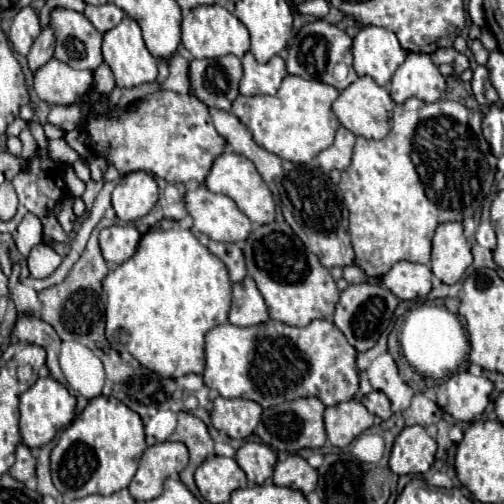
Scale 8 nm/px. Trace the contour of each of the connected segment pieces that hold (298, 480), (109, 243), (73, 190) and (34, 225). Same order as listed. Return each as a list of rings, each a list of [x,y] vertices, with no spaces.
[[[290,455],[286,461],[276,465],[272,481],[280,487],[296,489],[308,495],[310,491],[314,491],[316,479],[318,479],[318,473],[300,455]]]
[[[114,225],[100,231],[100,247],[102,255],[108,263],[120,265],[132,257],[140,243],[140,233],[134,225]]]
[[[68,165],[68,169],[66,169],[66,185],[68,185],[68,191],[70,191],[72,197],[82,197],[84,189],[86,189],[84,181],[80,181],[80,179],[76,177],[76,173],[74,173],[74,169],[72,169],[70,165]]]
[[[28,213],[22,219],[22,223],[18,225],[14,241],[16,241],[16,247],[18,247],[20,255],[26,257],[30,253],[30,249],[42,241],[42,223],[40,223],[40,219],[36,215]]]

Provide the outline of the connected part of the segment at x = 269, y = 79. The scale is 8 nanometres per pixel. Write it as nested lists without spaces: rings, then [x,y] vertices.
[[[252,53],[242,57],[244,75],[240,81],[240,95],[272,95],[278,91],[282,79],[288,75],[282,57],[272,57],[268,63],[260,65]]]

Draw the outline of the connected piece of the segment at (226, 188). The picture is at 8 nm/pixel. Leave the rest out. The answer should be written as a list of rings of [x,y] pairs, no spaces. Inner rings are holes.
[[[224,151],[220,157],[216,157],[216,161],[214,161],[210,173],[206,175],[204,185],[206,185],[212,193],[228,195],[228,197],[238,205],[238,209],[240,209],[252,223],[264,225],[264,223],[270,223],[270,221],[274,219],[274,215],[276,215],[276,203],[274,203],[274,197],[272,197],[270,189],[268,189],[266,183],[262,181],[262,177],[258,175],[254,163],[248,161],[246,157],[238,155],[238,153]]]

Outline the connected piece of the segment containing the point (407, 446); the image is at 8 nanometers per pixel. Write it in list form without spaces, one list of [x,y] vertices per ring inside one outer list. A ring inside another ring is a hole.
[[[406,427],[394,441],[390,455],[390,469],[396,475],[426,473],[434,463],[436,441],[426,433],[424,427]]]

